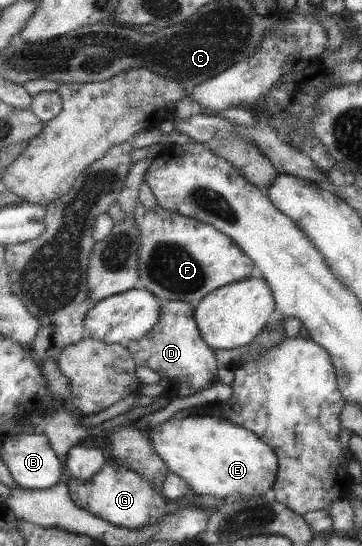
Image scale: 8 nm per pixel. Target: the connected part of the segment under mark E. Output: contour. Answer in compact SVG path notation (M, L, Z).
M186 409L179 411L168 421L150 430L150 444L154 452L160 456L160 460L164 460L168 471L180 476L196 494L208 494L217 500L251 498L264 495L267 490L273 489L276 481L278 460L272 447L251 430L246 430L243 426L238 426L224 418L216 418L208 414L200 416Z

